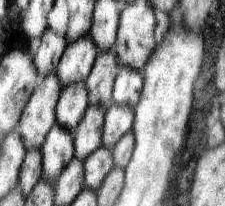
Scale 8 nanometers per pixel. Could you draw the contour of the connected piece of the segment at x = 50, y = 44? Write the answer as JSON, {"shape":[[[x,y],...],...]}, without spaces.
{"shape":[[[52,28],[46,31],[42,47],[35,55],[36,67],[40,70],[42,77],[58,73],[58,65],[60,65],[62,58],[66,55],[68,46],[67,37],[56,33]]]}

